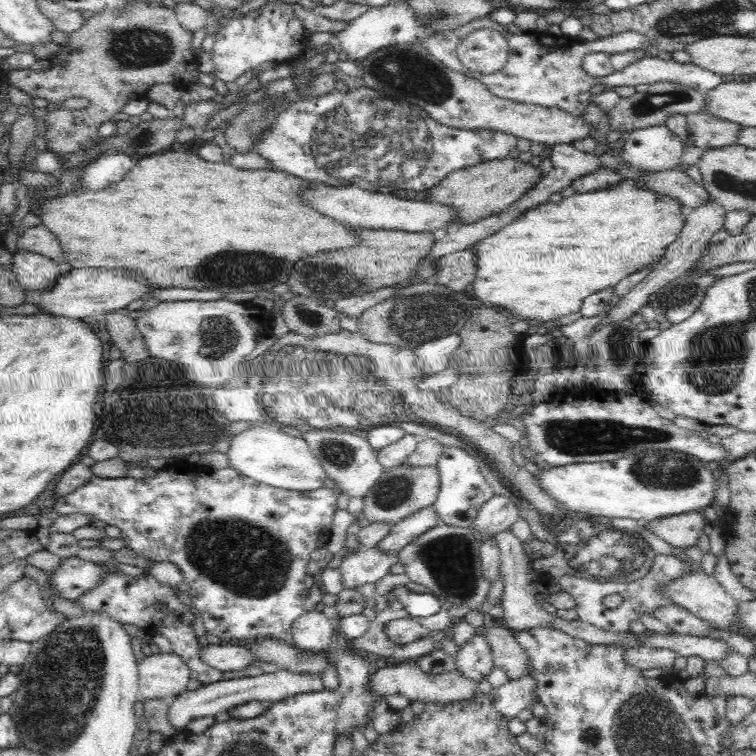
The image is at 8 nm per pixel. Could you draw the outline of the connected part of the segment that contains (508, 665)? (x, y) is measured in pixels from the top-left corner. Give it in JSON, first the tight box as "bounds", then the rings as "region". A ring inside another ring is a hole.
{"bounds":[480,627,529,680],"region":[[[480,627],[480,633],[484,633],[488,645],[490,645],[493,665],[502,668],[507,674],[508,680],[516,680],[521,676],[526,676],[529,669],[529,660],[518,645],[518,641],[513,636],[514,632],[504,627]]]}

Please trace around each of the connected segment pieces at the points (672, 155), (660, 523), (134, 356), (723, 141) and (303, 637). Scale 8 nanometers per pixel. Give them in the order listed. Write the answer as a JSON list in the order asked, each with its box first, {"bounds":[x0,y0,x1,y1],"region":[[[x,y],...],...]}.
[{"bounds":[622,124,686,174],"region":[[[666,124],[639,129],[627,134],[625,141],[622,161],[645,174],[677,168],[686,146]]]},{"bounds":[642,511,706,549],"region":[[[698,511],[642,522],[645,528],[660,536],[664,542],[683,549],[696,545],[705,523],[706,518]]]},{"bounds":[104,307,150,362],"region":[[[126,307],[107,312],[104,315],[106,330],[110,333],[112,345],[122,352],[125,362],[140,362],[149,358],[150,352],[138,330],[136,319],[126,315]]]},{"bounds":[688,112,744,152],"region":[[[708,112],[688,114],[688,145],[696,146],[703,152],[712,148],[724,148],[738,144],[738,133],[744,128],[732,122],[722,121]]]},{"bounds":[291,610,334,653],"region":[[[315,610],[305,612],[291,627],[292,644],[312,653],[324,652],[332,643],[334,629],[323,613]]]}]

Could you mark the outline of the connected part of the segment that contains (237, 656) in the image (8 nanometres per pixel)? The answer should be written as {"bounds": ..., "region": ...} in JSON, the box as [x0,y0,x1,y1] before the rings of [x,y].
{"bounds":[199,643,256,673],"region":[[[240,643],[209,644],[200,648],[199,655],[202,662],[222,673],[242,670],[256,663],[250,651]]]}

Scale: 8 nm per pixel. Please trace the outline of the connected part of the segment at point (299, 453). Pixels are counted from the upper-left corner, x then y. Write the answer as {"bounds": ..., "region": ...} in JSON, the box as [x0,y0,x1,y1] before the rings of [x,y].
{"bounds":[227,422,329,492],"region":[[[260,422],[234,435],[232,442],[229,443],[227,451],[229,467],[256,482],[298,492],[316,490],[329,484],[327,474],[304,438],[294,438],[282,430],[274,430],[272,426]]]}

